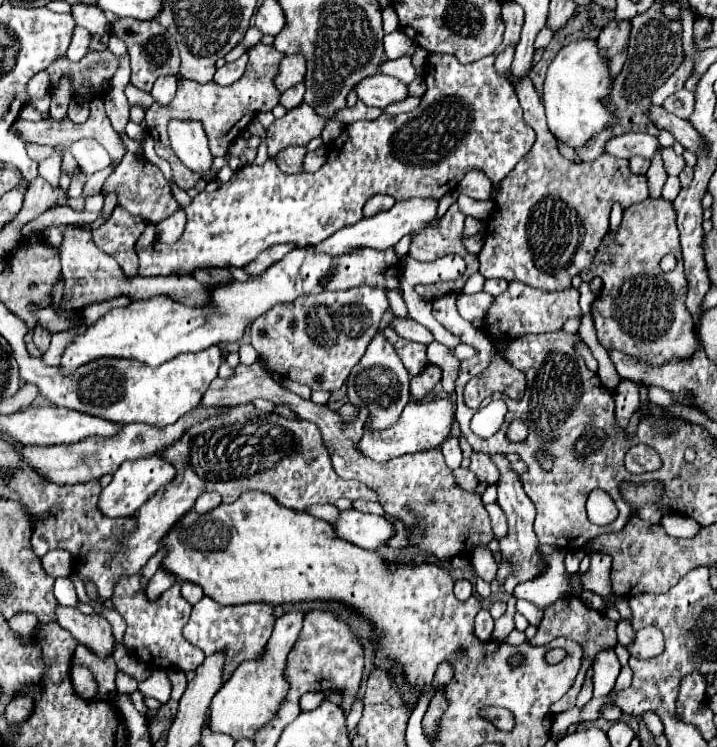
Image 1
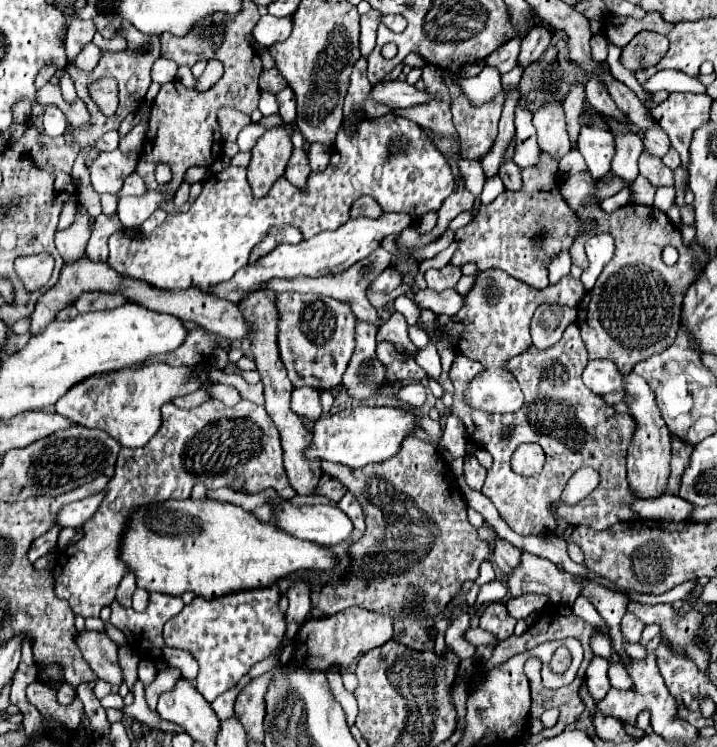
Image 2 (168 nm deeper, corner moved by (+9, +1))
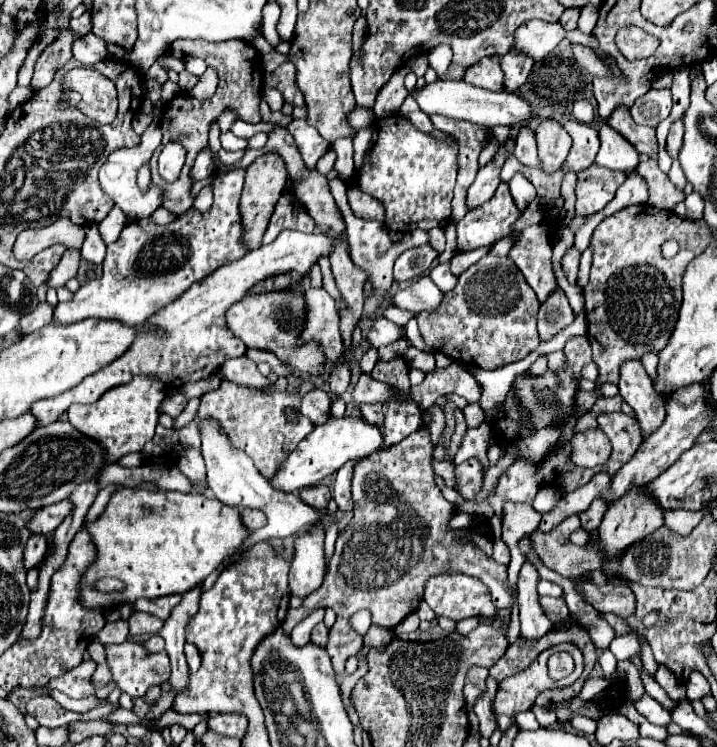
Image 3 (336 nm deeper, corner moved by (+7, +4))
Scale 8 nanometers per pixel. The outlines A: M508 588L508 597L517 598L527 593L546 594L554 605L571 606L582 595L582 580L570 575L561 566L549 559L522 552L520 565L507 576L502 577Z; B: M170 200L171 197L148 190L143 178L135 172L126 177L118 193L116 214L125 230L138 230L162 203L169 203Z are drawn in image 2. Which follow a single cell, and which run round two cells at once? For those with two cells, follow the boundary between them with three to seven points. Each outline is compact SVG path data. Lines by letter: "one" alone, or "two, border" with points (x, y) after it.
A: one
B: two, border (148, 190), (140, 195), (118, 196)

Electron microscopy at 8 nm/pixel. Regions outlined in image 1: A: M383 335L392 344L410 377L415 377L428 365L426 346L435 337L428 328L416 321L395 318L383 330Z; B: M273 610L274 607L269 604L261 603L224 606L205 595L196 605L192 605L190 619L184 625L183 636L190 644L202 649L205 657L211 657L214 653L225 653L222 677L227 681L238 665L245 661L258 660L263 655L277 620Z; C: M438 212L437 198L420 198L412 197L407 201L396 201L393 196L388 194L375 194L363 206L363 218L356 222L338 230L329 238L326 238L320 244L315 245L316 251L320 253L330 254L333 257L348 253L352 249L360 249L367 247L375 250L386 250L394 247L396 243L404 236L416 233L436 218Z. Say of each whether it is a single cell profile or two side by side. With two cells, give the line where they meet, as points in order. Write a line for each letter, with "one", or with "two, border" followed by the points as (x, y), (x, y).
A: two, border (391, 322), (395, 331), (400, 336), (427, 344)
B: one
C: two, border (396, 203), (388, 209), (363, 217)

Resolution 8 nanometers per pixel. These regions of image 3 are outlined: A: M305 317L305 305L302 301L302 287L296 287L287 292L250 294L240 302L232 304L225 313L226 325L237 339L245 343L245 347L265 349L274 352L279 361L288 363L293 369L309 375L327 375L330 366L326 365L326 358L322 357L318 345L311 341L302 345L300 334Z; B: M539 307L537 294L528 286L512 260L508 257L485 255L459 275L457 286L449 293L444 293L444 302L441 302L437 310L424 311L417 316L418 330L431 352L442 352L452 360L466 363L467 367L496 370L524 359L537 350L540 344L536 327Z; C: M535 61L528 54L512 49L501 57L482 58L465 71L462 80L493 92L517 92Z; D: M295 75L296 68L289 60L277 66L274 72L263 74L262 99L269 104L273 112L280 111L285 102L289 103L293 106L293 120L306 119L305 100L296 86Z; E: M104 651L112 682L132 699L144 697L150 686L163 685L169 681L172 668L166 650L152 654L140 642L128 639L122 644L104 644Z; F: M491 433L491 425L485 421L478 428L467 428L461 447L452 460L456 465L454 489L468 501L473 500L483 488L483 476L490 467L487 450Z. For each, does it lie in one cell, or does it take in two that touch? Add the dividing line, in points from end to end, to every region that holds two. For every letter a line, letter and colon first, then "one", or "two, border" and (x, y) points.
A: one
B: one
C: two, border (500, 57), (499, 62), (505, 90)
D: two, border (264, 85), (274, 87), (282, 95), (284, 102)
E: one
F: two, border (456, 465), (469, 457), (475, 457), (485, 471)

